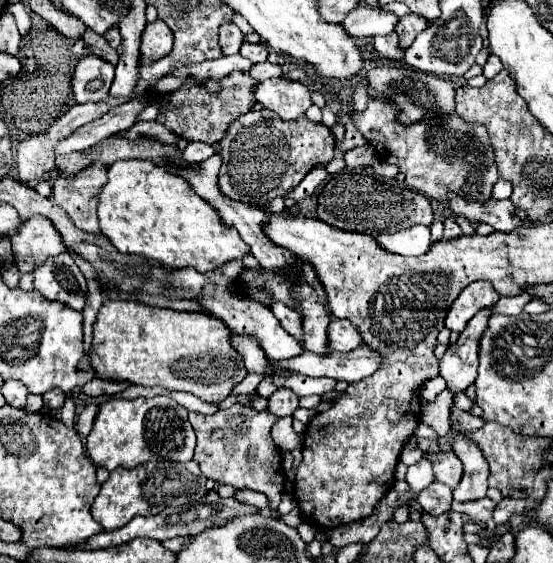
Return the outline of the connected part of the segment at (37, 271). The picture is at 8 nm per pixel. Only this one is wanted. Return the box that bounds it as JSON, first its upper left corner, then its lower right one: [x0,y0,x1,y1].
[33,251,85,311]

